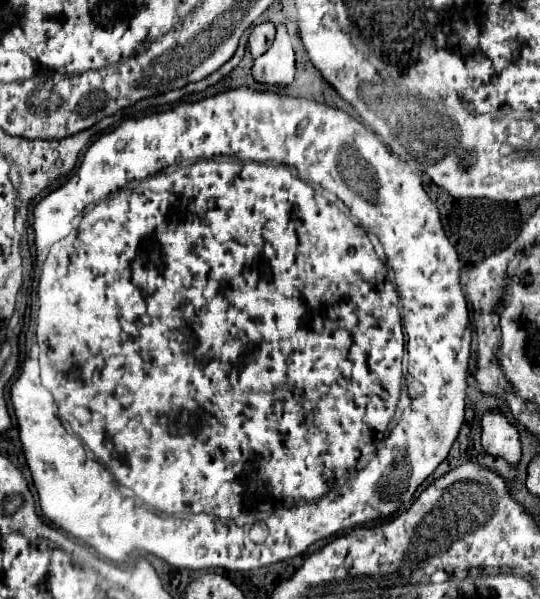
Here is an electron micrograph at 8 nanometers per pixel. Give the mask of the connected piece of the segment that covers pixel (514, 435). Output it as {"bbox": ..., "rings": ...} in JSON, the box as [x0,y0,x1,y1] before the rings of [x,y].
{"bbox":[481,410,521,466],"rings":[[[497,410],[483,416],[483,434],[481,444],[485,454],[493,458],[503,458],[511,466],[519,464],[521,458],[521,440],[517,428]]]}

